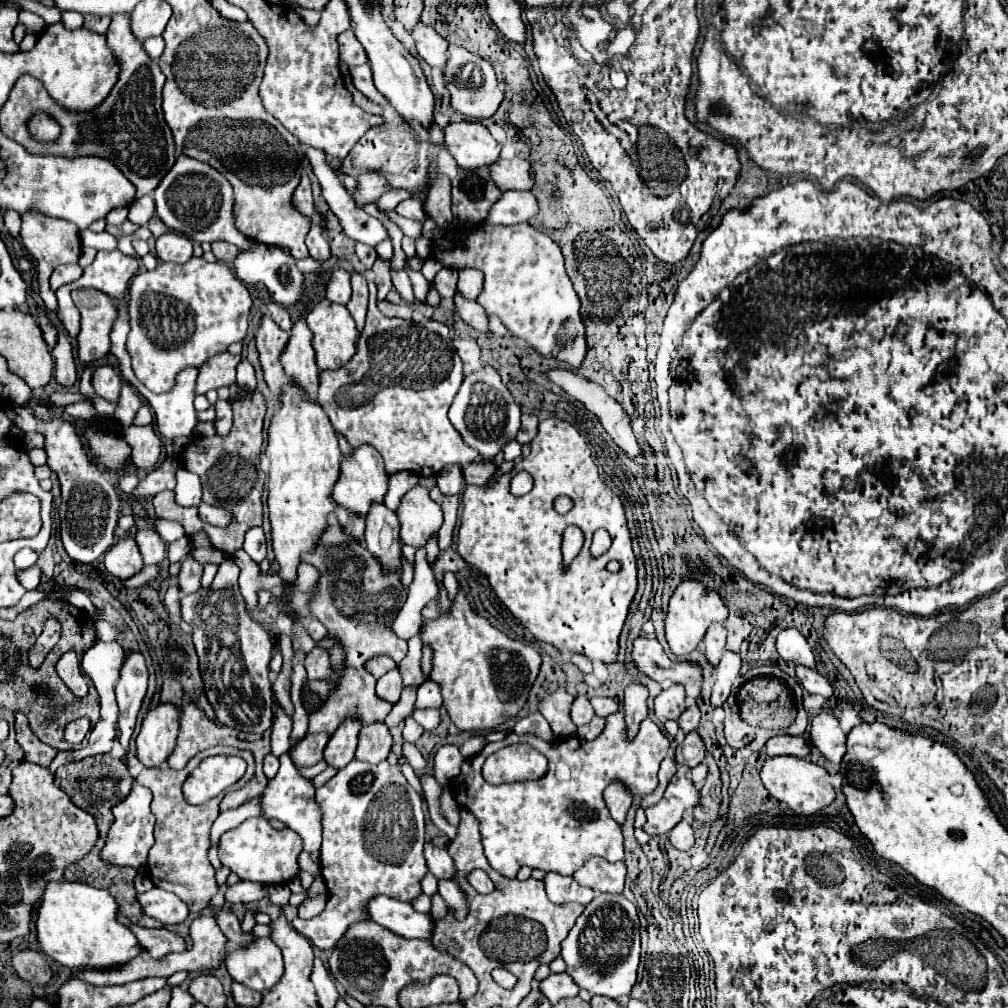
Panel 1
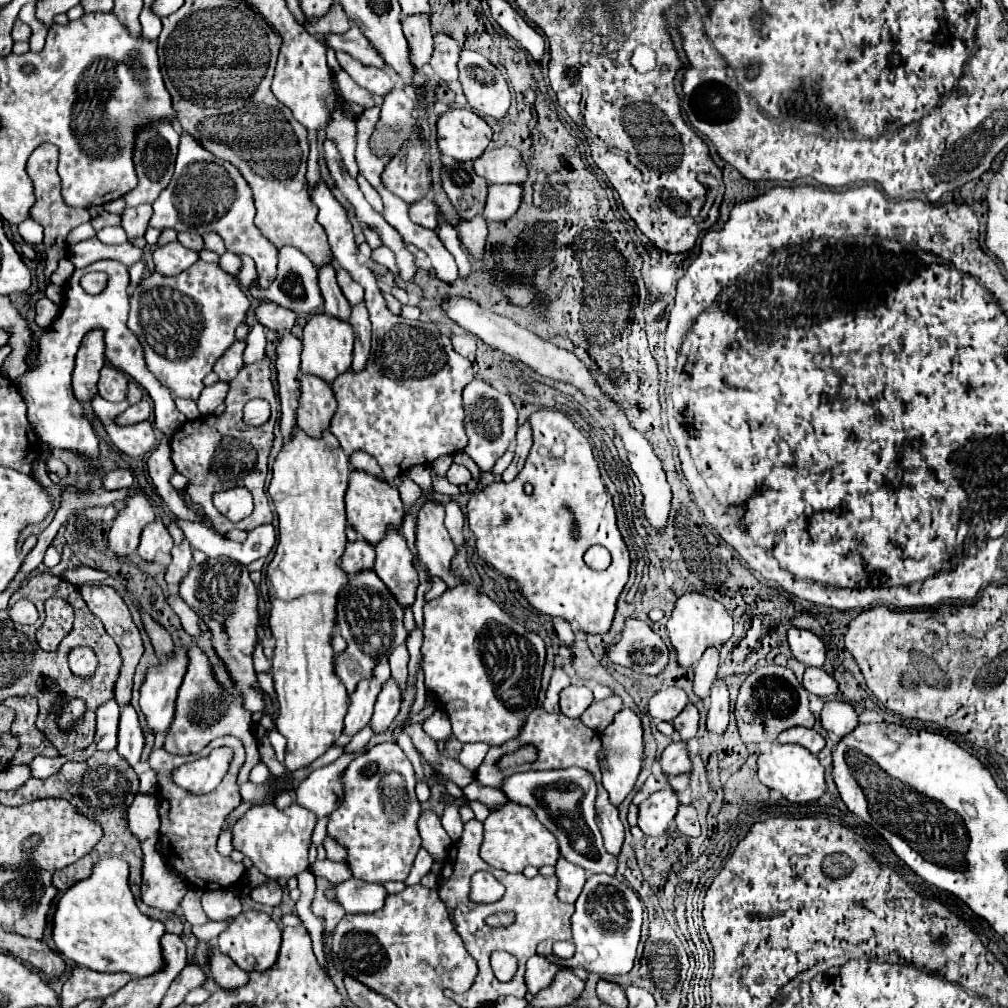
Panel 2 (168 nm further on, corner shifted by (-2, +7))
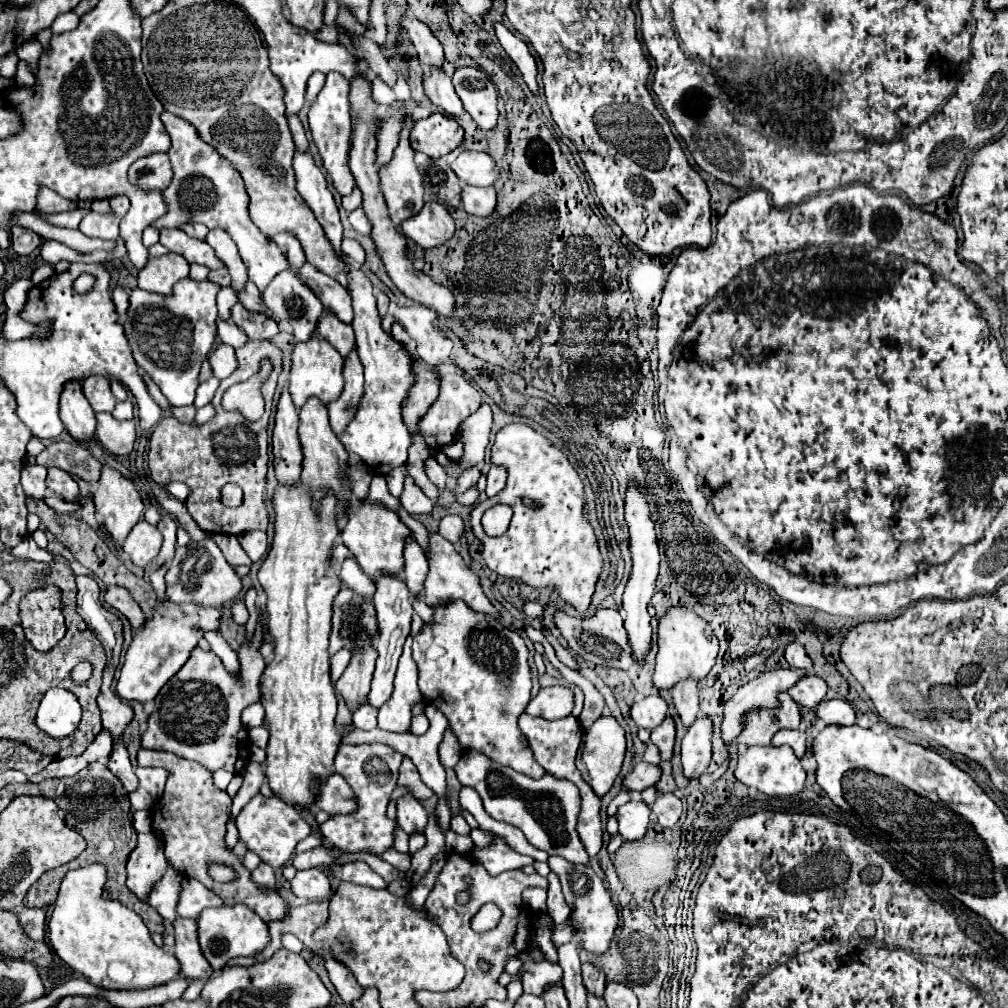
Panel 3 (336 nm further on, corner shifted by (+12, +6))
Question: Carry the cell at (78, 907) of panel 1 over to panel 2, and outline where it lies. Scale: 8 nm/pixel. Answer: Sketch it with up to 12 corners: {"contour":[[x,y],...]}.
{"contour":[[122,858],[98,860],[54,914],[56,950],[94,972],[164,968]]}

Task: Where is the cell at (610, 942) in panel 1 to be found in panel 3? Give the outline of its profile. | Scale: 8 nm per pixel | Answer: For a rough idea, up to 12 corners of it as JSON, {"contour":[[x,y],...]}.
{"contour":[[562,857],[548,865],[572,907],[578,945],[610,949],[618,907],[592,867]]}

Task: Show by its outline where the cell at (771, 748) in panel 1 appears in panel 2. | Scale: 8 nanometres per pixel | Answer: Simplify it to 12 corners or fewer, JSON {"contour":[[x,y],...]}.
{"contour":[[794,726],[778,736],[780,744],[800,744],[812,754],[824,748],[824,738]]}

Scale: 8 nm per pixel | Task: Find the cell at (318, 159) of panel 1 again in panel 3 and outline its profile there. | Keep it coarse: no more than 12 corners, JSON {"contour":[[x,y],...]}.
{"contour":[[326,75],[308,113],[312,139],[340,195],[348,161],[348,81]]}

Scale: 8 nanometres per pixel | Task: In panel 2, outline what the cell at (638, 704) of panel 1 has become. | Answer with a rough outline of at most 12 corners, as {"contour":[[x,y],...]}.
{"contour":[[622,708],[600,734],[602,786],[618,806],[640,774],[642,722]]}

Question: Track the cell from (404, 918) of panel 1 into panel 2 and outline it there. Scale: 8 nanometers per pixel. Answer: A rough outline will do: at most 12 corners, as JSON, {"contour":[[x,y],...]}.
{"contour":[[350,878],[330,884],[326,898],[346,912],[382,908],[380,884]]}

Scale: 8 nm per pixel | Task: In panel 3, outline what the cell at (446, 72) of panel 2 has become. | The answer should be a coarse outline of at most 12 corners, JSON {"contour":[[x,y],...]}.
{"contour":[[442,67],[424,75],[424,93],[446,115],[460,117],[462,103]]}

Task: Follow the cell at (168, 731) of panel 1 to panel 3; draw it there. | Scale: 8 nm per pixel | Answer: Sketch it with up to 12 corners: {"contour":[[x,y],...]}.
{"contour":[[156,603],[134,631],[116,685],[154,701],[220,609]]}

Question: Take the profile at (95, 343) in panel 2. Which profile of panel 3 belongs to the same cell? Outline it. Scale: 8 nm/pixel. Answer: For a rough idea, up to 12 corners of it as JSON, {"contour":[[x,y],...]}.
{"contour":[[82,383],[64,385],[60,419],[74,439],[94,437],[96,419]]}

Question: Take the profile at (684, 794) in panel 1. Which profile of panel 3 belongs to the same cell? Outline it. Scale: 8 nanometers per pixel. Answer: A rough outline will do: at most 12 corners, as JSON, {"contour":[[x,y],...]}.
{"contour":[[628,801],[618,809],[624,841],[642,839],[650,823],[644,801]]}

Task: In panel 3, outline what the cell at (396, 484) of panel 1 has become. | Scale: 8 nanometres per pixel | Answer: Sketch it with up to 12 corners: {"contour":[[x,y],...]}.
{"contour":[[419,597],[412,599],[414,611],[425,623],[433,619],[432,608]]}

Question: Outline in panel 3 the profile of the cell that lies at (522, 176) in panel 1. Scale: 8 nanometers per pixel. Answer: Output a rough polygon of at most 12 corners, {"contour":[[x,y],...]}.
{"contour":[[462,151],[450,167],[462,183],[488,187],[500,177],[484,151]]}

